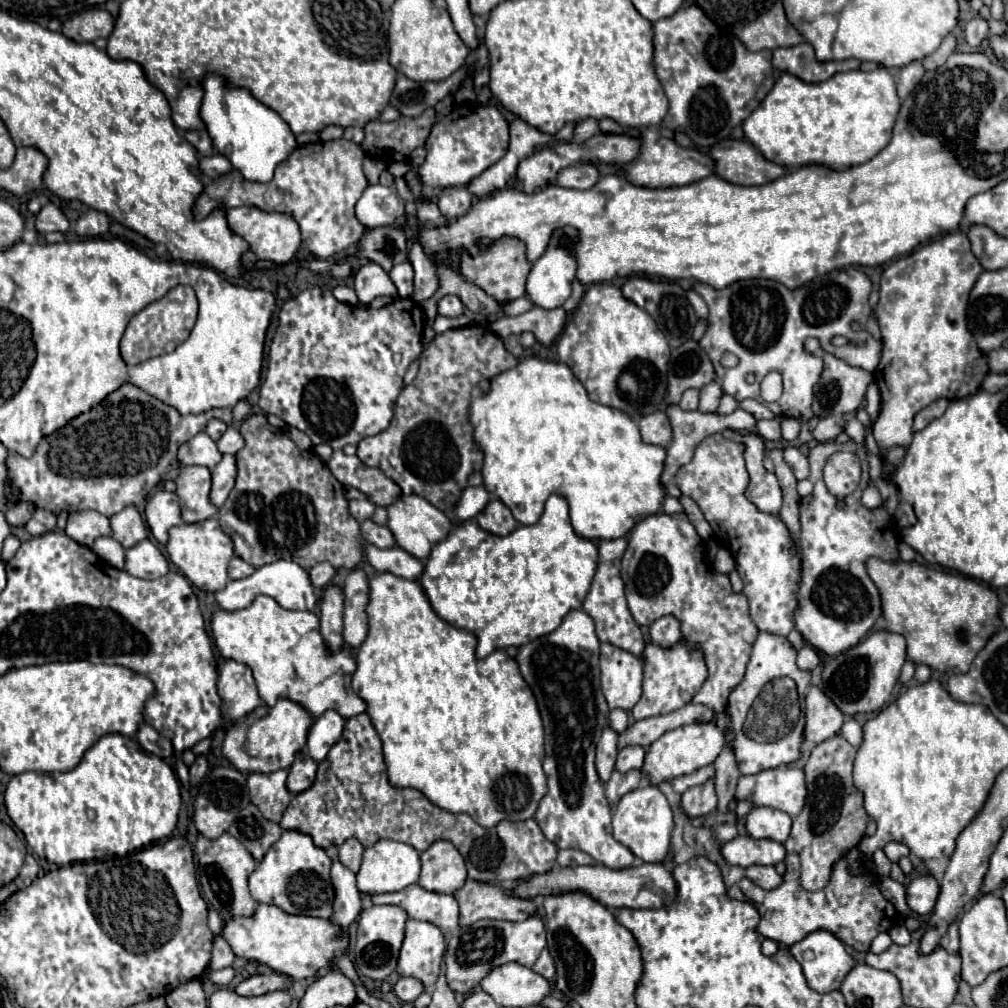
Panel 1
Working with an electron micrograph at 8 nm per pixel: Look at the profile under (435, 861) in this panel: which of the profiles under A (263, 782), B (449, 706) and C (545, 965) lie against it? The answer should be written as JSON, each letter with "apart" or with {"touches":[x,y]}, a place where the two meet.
{"A":"apart","B":"apart","C":"apart"}

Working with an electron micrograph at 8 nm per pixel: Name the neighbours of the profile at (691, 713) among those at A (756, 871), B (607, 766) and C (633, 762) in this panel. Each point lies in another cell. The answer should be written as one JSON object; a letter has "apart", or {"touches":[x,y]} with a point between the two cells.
{"A":"apart","B":{"touches":[617,742]},"C":{"touches":[633,745]}}

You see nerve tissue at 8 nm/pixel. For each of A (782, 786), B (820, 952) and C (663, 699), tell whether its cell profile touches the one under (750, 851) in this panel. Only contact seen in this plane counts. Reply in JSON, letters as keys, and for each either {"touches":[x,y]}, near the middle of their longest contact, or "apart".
{"A":"apart","B":"apart","C":"apart"}

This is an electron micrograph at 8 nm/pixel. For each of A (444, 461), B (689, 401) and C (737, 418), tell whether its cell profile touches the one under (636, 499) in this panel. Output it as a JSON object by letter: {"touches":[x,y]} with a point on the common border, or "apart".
{"A":{"touches":[470,410]},"B":"apart","C":{"touches":[663,469]}}

